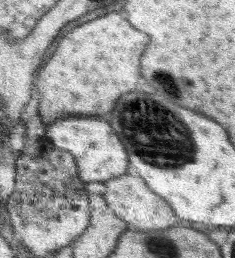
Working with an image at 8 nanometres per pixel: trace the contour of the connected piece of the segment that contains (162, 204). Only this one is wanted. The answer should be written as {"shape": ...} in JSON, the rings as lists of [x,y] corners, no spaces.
{"shape":[[[133,170],[111,181],[103,182],[105,184],[106,193],[104,197],[108,199],[109,206],[116,210],[116,213],[124,218],[127,222],[130,222],[131,226],[139,231],[152,231],[172,229],[180,224],[181,218],[178,214],[175,214],[175,210],[171,206],[171,203],[163,198],[160,194],[157,194],[149,184],[142,178],[141,175],[133,172]]]}

